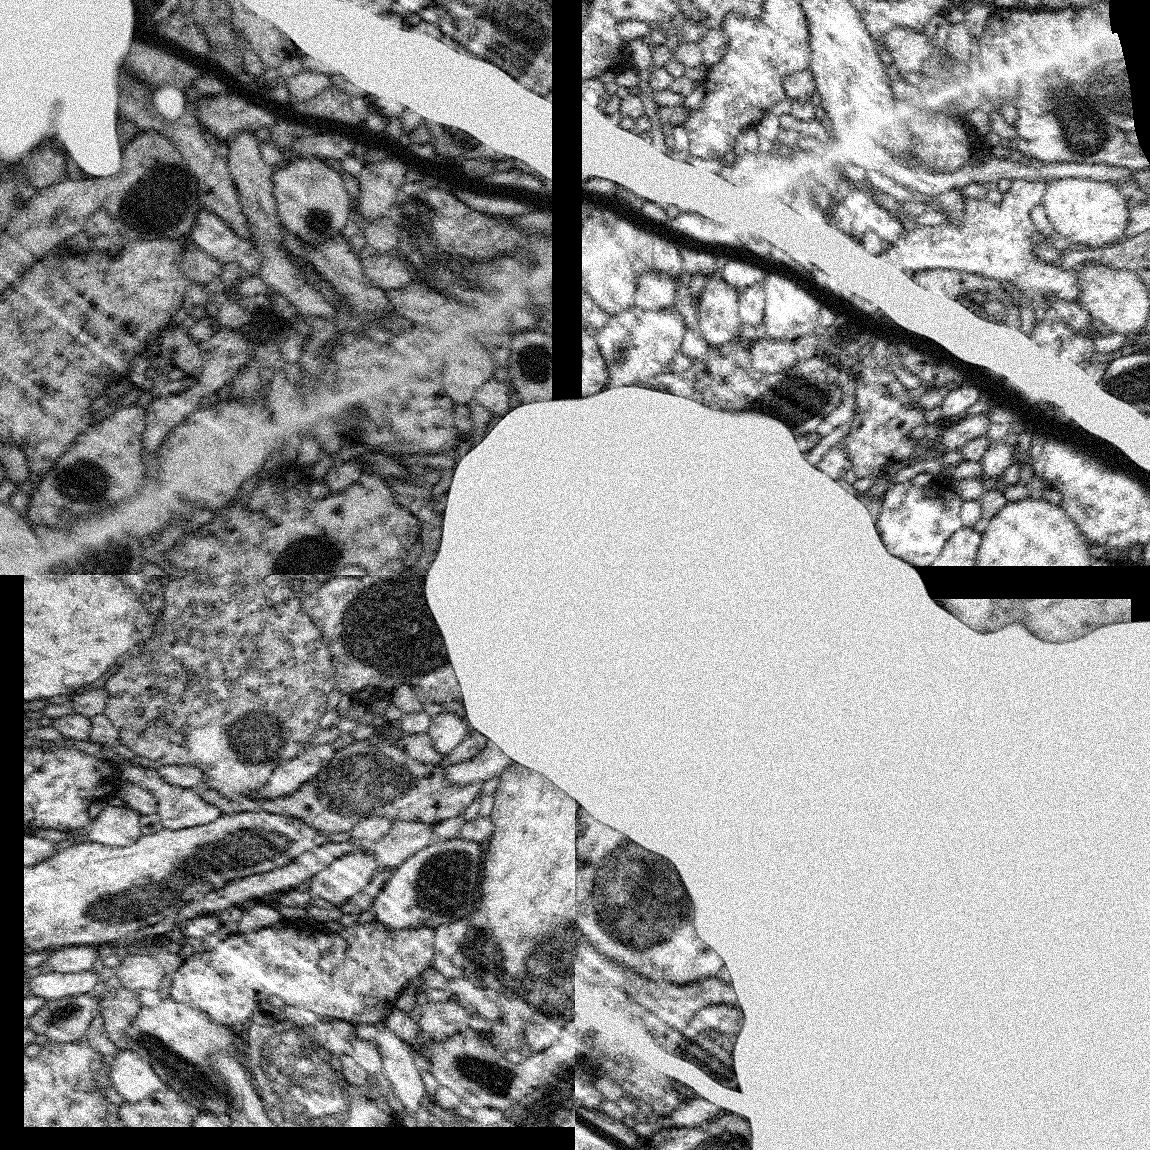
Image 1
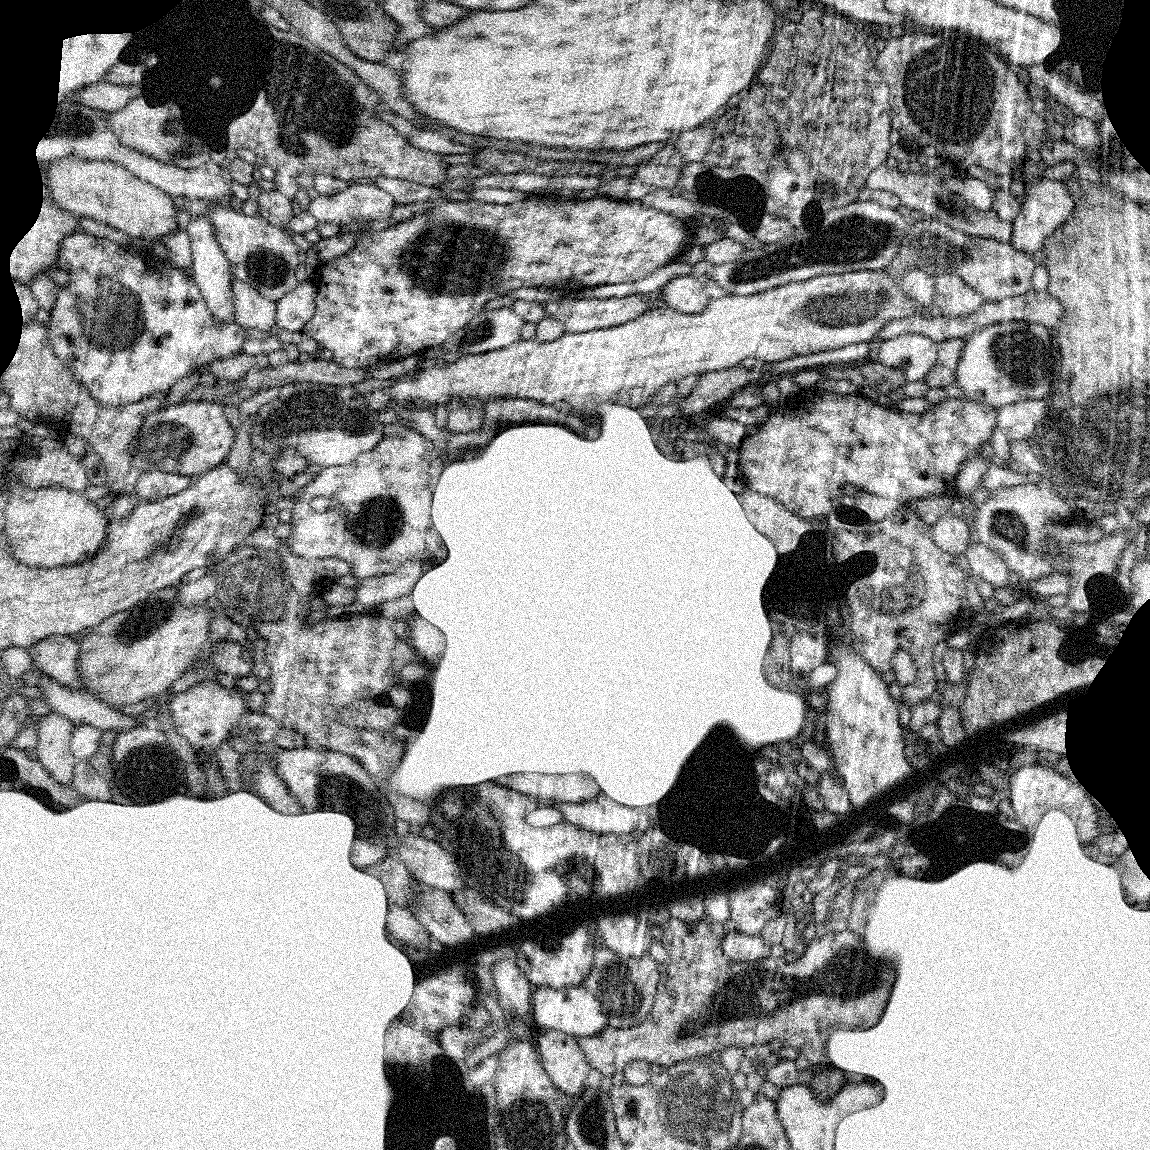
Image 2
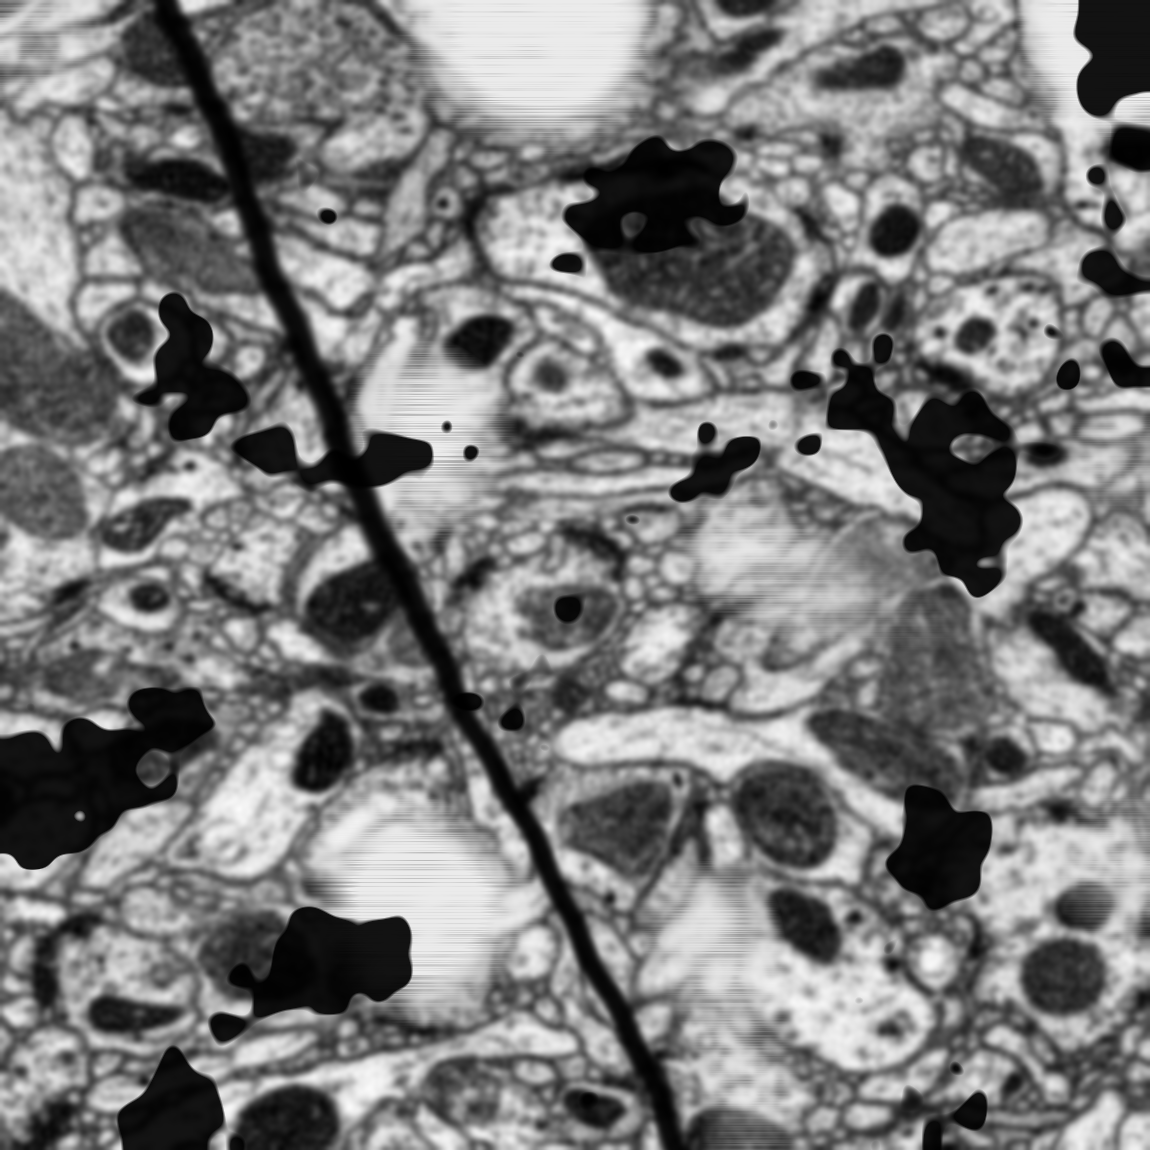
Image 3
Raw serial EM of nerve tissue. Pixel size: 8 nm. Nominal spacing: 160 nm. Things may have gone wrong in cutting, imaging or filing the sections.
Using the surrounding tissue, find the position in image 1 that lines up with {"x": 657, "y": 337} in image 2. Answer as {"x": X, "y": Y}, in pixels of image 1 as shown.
{"x": 105, "y": 875}

